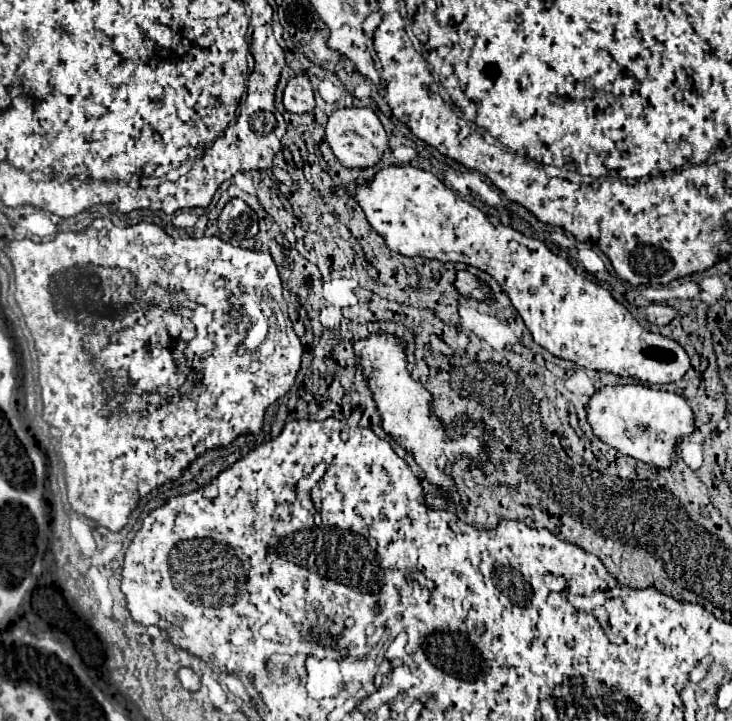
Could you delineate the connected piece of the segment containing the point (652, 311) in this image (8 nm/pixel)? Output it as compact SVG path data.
M650 305L650 307L646 307L646 311L648 311L648 321L658 327L668 325L678 315L676 309L670 305Z

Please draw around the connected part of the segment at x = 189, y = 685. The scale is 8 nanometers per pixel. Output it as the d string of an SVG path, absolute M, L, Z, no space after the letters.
M180 669L180 671L178 671L178 679L180 679L180 683L182 683L188 691L198 691L198 687L200 687L198 675L196 675L194 671L190 671L190 669Z

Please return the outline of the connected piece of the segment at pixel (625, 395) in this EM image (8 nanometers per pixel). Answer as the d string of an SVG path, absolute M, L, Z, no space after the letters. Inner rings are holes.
M640 383L602 387L594 393L588 403L588 423L600 441L618 449L622 455L660 469L672 465L676 445L696 431L694 413L684 397L670 391L656 391Z

